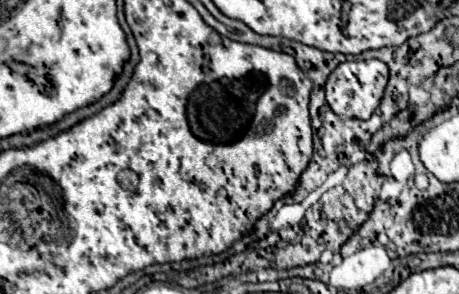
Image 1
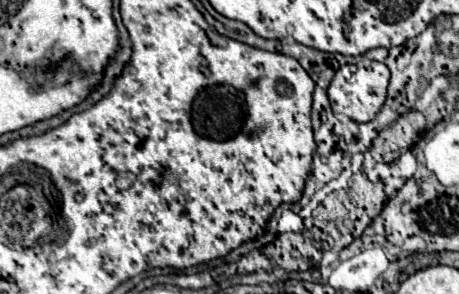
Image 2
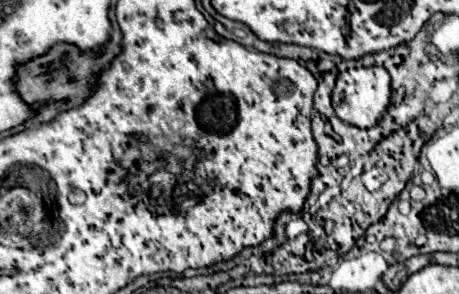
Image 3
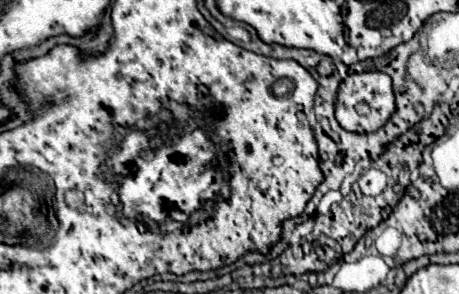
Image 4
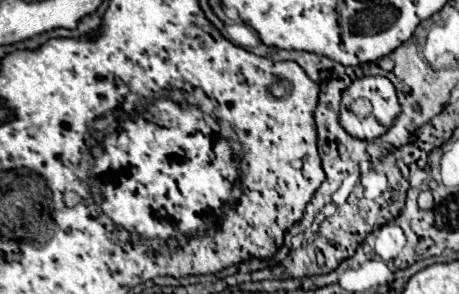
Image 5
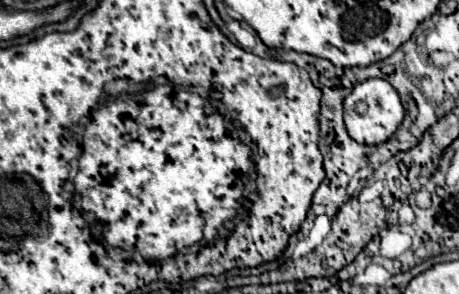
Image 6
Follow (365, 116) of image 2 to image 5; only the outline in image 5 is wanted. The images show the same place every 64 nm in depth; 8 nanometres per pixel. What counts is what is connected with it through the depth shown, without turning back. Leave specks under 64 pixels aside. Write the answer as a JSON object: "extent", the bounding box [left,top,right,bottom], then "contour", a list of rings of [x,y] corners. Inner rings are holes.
{"extent":[340,76,400,140],"contour":[[[364,76],[364,78],[358,78],[352,82],[352,86],[348,90],[344,90],[342,94],[342,102],[340,102],[340,124],[342,128],[354,136],[354,138],[360,138],[360,140],[374,140],[378,136],[382,136],[384,132],[388,132],[388,128],[394,124],[396,116],[400,114],[400,104],[398,104],[398,96],[396,96],[396,90],[392,86],[392,82],[384,76]],[[356,98],[368,98],[372,102],[372,112],[366,116],[366,118],[358,118],[356,114],[352,114],[350,110],[350,104],[356,100]]]}

